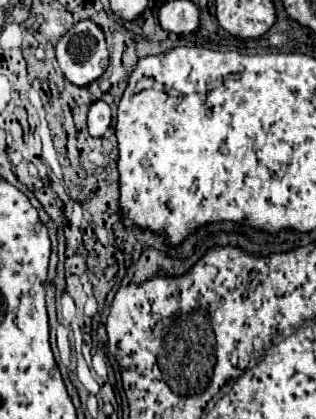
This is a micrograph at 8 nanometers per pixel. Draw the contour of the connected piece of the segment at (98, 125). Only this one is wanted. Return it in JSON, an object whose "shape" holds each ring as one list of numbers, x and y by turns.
{"shape":[[94,102,88,112,88,130,94,138,100,138,112,122,112,110,106,102]]}

